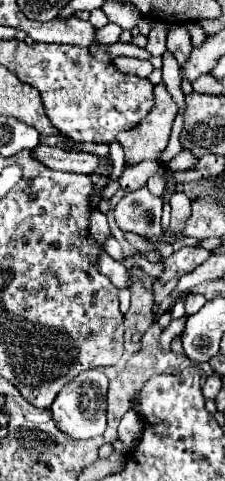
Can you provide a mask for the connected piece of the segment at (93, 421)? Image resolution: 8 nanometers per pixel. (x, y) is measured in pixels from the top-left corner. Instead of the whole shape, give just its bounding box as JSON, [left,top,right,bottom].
[51,369,109,439]

